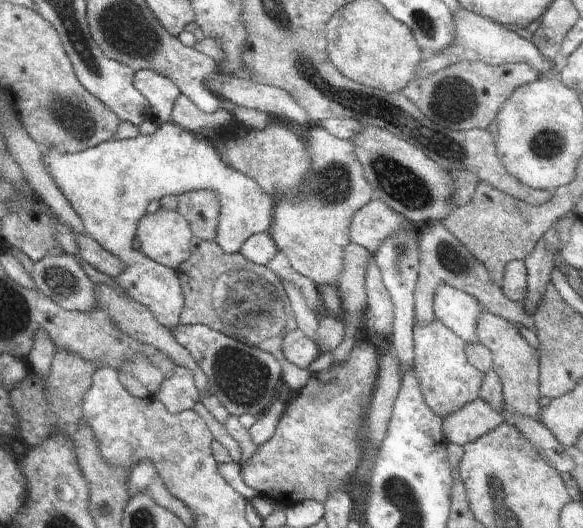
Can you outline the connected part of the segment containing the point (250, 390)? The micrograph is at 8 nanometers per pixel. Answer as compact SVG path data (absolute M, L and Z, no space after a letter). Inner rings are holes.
M177 324L175 328L167 328L167 332L177 340L177 344L189 351L196 365L203 370L209 390L231 415L240 417L243 414L251 414L258 417L269 409L271 400L277 396L277 388L282 382L281 365L272 354L233 340L207 325Z

